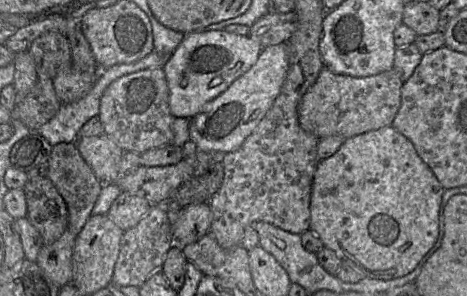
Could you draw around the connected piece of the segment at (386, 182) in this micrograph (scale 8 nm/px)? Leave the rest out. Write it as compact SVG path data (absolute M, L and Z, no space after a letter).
M386 126L345 139L332 156L320 160L314 173L310 199L310 230L327 247L333 250L342 262L360 270L365 277L390 280L412 272L422 258L430 251L439 236L439 209L445 188L430 167L418 155L413 143L393 126Z

